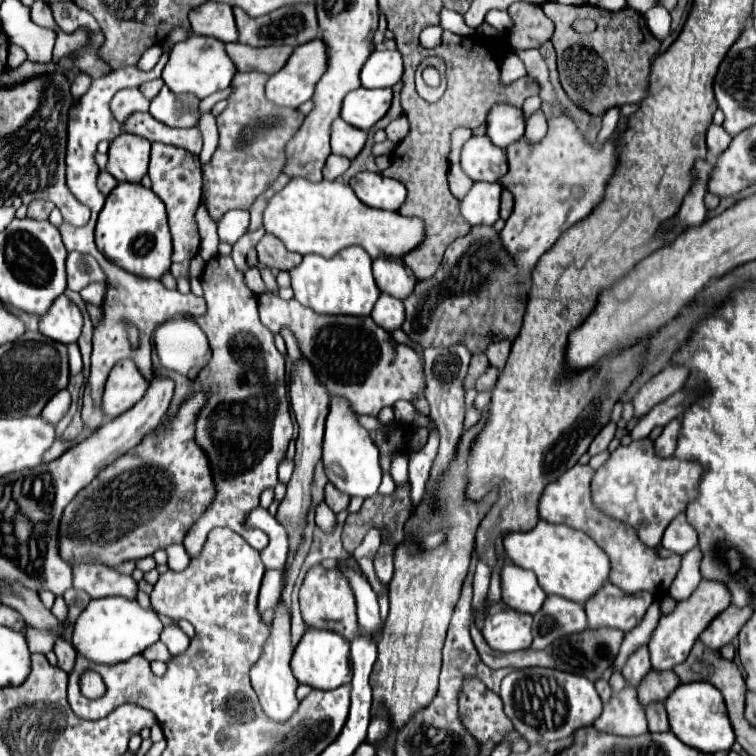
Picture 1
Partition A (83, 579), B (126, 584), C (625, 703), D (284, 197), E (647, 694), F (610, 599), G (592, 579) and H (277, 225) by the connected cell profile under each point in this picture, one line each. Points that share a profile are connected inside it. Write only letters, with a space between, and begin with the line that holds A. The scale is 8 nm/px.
A B
C
D H
E
F
G

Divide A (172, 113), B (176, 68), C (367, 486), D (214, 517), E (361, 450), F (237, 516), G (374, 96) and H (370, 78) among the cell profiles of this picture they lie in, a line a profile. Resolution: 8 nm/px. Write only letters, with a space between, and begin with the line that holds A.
A
B
C E
D F
G
H

